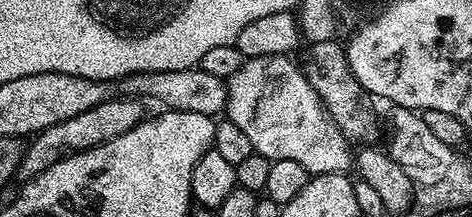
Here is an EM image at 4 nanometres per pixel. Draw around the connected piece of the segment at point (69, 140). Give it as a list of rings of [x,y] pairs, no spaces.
[[[113,96],[94,108],[86,108],[86,112],[78,112],[78,116],[70,116],[70,120],[62,120],[62,124],[50,124],[50,128],[31,135],[30,141],[24,147],[20,166],[16,169],[16,178],[27,180],[38,176],[46,172],[50,164],[58,164],[58,160],[106,144],[114,140],[114,136],[122,136],[122,132],[130,132],[130,128],[144,121],[144,106],[145,103],[139,98]]]

